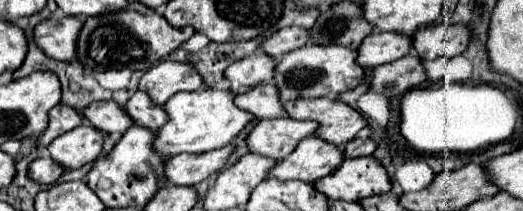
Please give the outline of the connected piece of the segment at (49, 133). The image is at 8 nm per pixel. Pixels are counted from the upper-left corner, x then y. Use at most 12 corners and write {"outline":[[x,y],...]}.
{"outline":[[64,105],[48,111],[48,127],[36,147],[82,123],[80,111]]}

